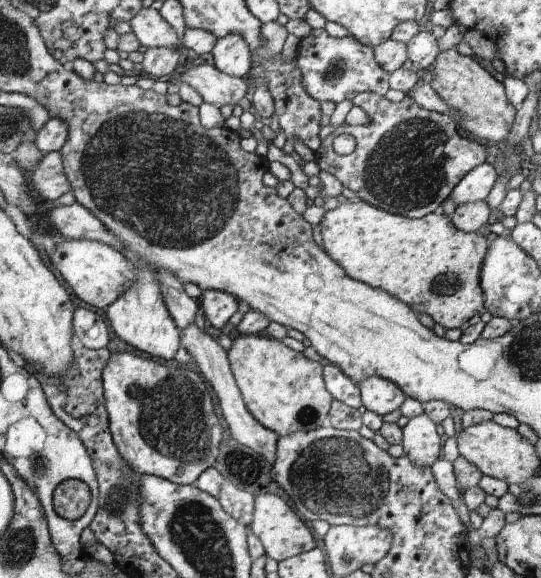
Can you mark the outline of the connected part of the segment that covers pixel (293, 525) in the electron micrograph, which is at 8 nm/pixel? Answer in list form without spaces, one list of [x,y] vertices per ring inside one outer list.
[[[272,493],[257,495],[254,505],[253,516],[248,530],[254,532],[261,539],[265,555],[268,558],[281,562],[283,559],[291,558],[316,548],[316,539],[314,539],[312,531],[296,517],[296,513],[278,495],[272,495]]]

